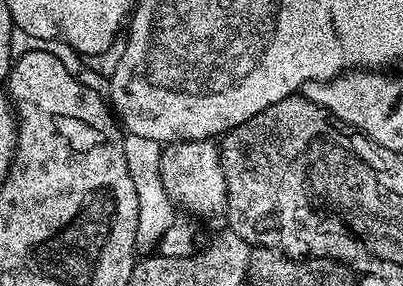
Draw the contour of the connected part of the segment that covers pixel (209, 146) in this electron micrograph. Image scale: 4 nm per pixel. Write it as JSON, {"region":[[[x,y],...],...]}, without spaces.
{"region":[[[214,140],[177,141],[168,144],[161,155],[159,164],[161,183],[172,206],[179,205],[188,214],[196,218],[211,217],[214,213],[222,214],[227,208],[227,188],[225,171],[221,171],[219,146]]]}

